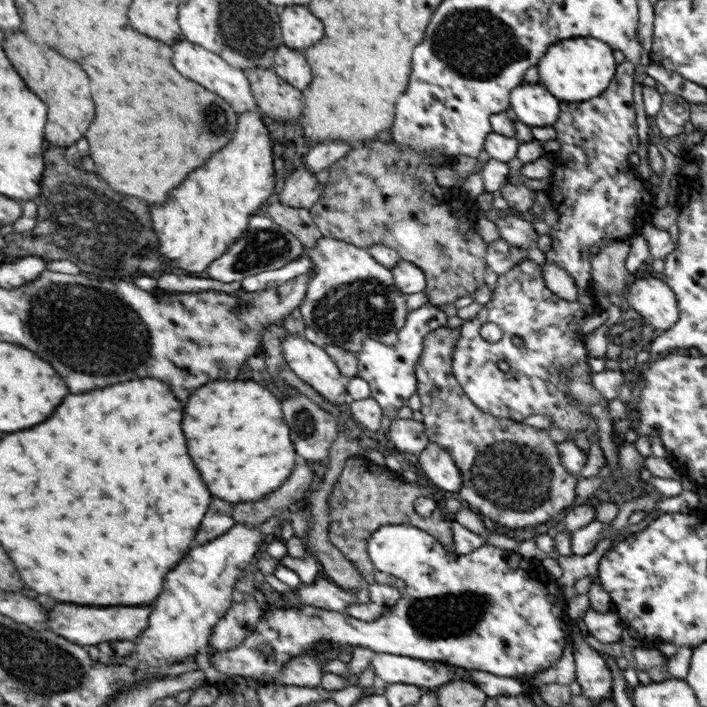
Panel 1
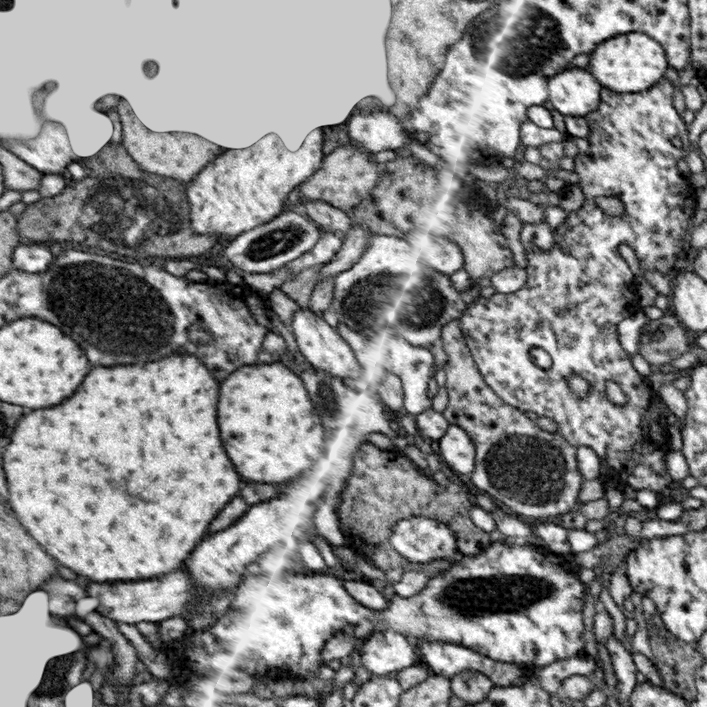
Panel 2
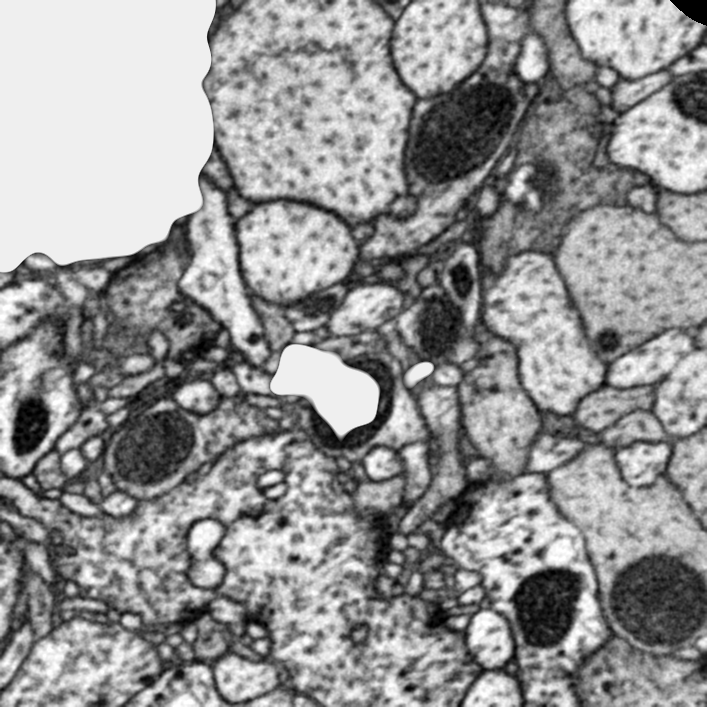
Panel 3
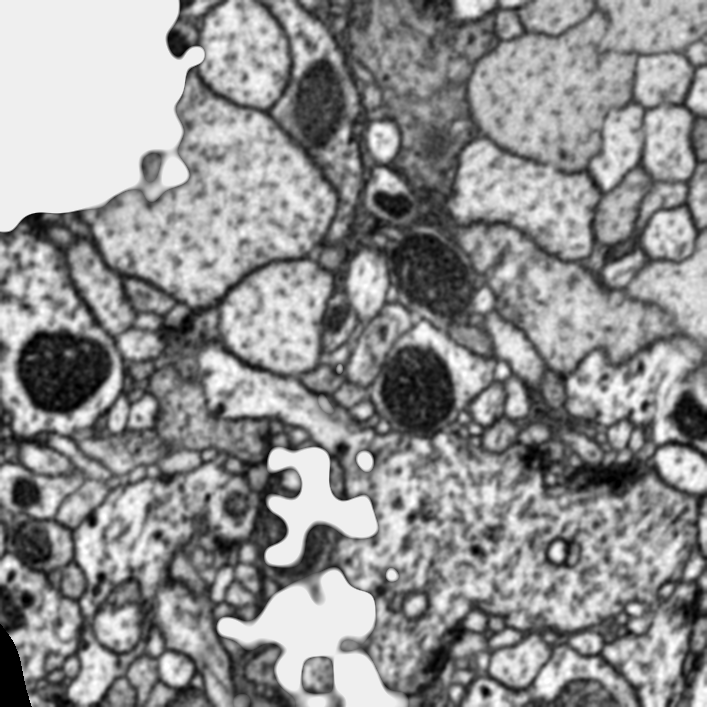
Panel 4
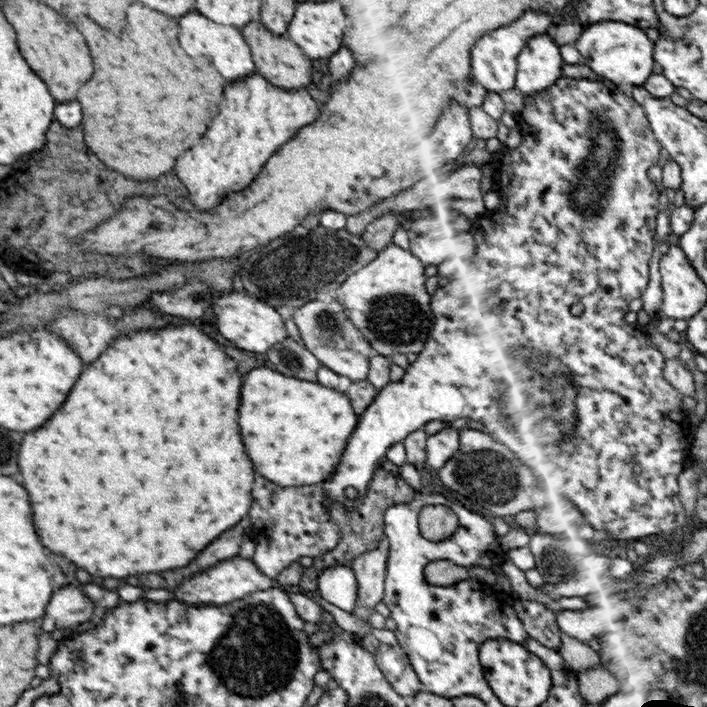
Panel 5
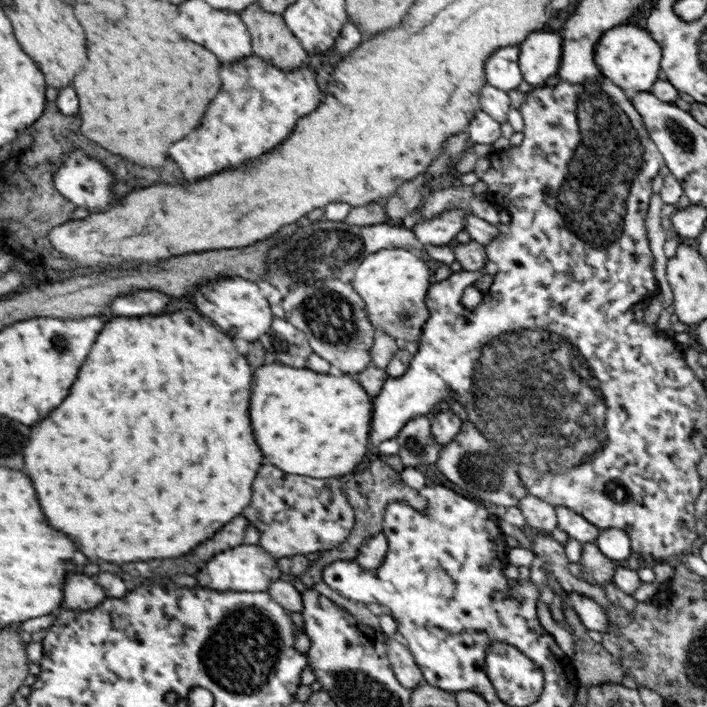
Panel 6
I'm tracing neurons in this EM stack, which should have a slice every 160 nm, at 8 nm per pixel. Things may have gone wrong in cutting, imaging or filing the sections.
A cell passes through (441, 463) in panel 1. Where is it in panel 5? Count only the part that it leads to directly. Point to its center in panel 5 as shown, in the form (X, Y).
(441, 446)

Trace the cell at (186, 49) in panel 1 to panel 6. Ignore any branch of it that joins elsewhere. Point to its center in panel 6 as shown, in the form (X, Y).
(223, 32)

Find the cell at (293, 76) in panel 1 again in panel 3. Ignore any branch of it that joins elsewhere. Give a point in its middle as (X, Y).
(629, 429)

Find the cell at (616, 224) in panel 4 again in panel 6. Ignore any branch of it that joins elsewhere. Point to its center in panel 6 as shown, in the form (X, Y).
(273, 43)

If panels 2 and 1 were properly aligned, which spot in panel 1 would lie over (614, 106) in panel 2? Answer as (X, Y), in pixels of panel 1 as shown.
(575, 110)

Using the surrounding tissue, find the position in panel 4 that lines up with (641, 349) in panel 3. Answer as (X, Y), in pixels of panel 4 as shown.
(595, 148)

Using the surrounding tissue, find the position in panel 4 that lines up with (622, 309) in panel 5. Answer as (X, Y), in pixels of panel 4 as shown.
(486, 617)

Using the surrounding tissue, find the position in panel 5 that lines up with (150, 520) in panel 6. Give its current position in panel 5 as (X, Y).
(152, 526)

